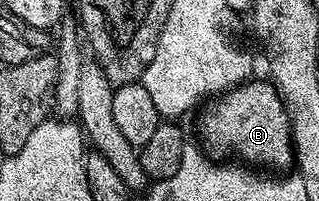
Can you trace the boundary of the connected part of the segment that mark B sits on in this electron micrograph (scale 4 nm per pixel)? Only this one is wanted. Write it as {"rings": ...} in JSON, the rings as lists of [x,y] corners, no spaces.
{"rings":[[[251,78],[211,97],[199,109],[199,143],[216,158],[237,156],[237,161],[256,170],[288,170],[294,164],[292,125],[276,85],[264,80]]]}

